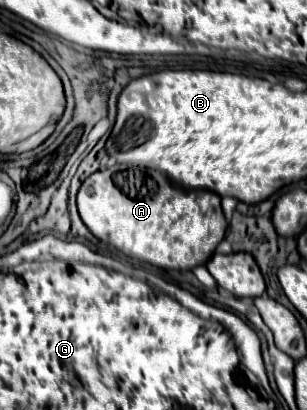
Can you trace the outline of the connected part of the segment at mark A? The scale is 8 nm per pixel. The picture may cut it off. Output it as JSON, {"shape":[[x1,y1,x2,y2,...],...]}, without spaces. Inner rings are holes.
{"shape":[[114,164,112,168,98,170,88,176,78,190,78,212,82,222,98,240,108,242,126,256,150,262,166,270,192,270,194,266,206,264,228,228,218,194,210,190,178,188,170,184,162,172,132,164]]}

